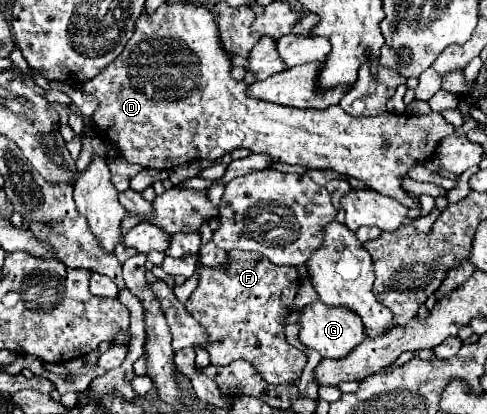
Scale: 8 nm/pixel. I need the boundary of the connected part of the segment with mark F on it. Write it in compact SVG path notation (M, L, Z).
M230 250L226 266L200 266L198 286L186 308L208 332L210 364L228 366L234 360L246 360L270 384L288 384L300 378L306 354L290 346L284 334L284 320L298 288L300 274L296 266L276 266L258 252Z

